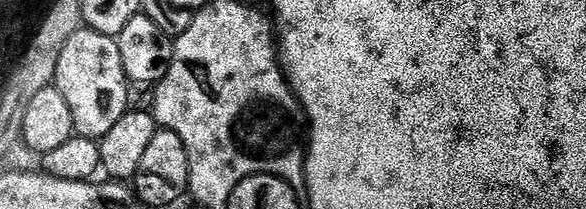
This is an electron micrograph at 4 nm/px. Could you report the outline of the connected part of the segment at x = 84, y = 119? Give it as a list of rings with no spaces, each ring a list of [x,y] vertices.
[[[80,29],[63,46],[55,85],[71,108],[74,132],[88,139],[100,141],[131,107],[131,84],[123,69],[123,57],[119,57],[117,40],[98,31]]]

